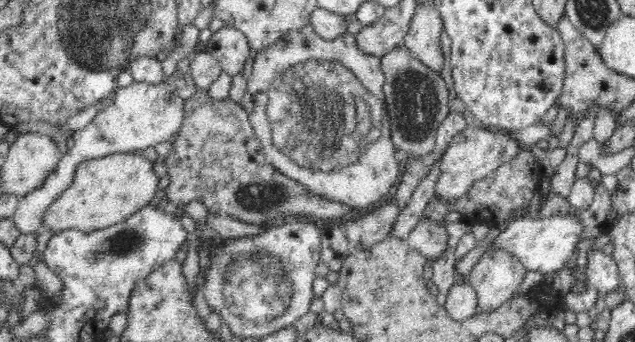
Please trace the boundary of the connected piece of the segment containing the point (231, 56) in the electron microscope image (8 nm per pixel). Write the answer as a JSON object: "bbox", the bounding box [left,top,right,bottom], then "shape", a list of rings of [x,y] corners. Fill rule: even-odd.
{"bbox":[205,25,251,77],"shape":[[[225,25],[211,35],[205,51],[220,62],[224,72],[234,77],[244,69],[251,49],[241,31]]]}

